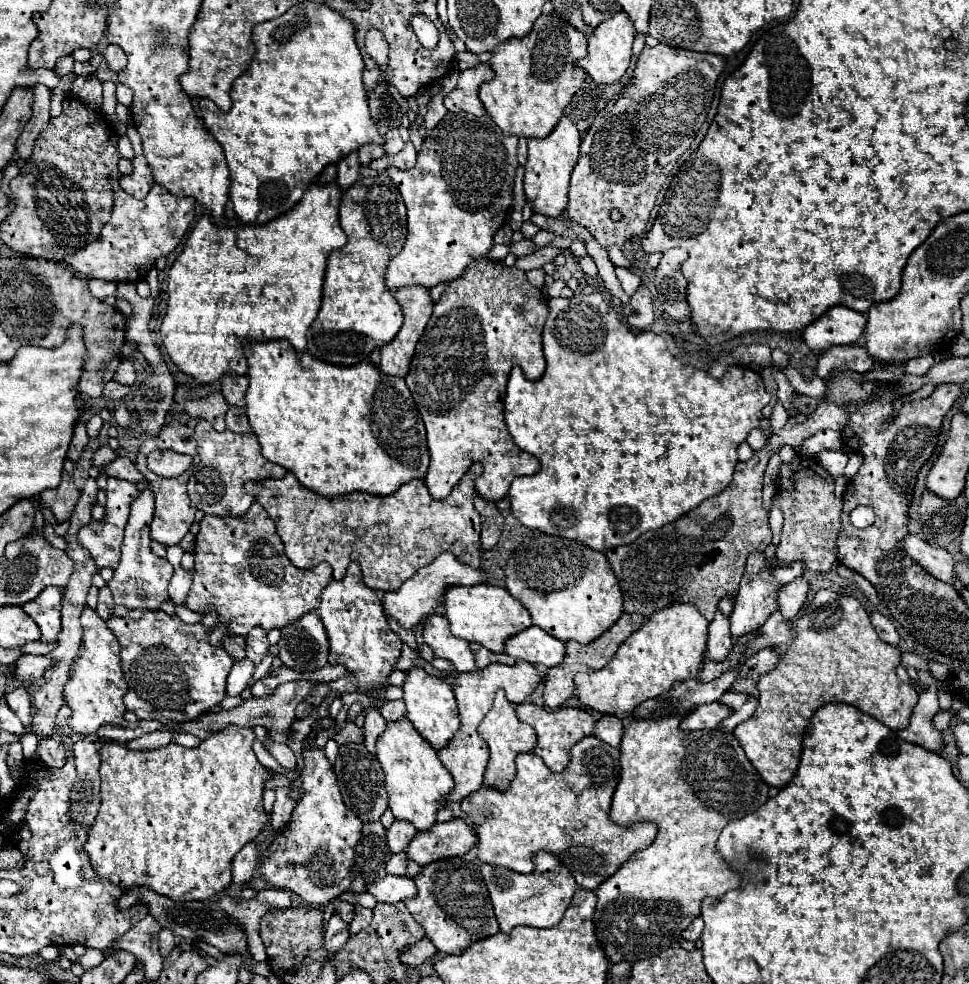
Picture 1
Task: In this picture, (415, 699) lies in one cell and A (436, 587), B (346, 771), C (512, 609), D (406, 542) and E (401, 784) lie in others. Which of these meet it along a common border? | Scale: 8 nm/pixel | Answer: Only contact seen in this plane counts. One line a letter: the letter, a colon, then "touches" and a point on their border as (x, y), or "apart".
A: apart
B: apart
C: apart
D: apart
E: touches (420, 734)

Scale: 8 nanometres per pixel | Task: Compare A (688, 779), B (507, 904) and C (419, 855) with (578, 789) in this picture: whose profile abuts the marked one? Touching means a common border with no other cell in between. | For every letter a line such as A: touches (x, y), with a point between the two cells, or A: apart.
A: touches (626, 825)
B: touches (532, 865)
C: touches (476, 834)

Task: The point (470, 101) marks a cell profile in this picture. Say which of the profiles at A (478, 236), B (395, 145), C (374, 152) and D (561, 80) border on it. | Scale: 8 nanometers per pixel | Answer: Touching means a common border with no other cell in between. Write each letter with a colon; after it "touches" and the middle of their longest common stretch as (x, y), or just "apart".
A: touches (467, 112)
B: apart
C: apart
D: touches (482, 84)

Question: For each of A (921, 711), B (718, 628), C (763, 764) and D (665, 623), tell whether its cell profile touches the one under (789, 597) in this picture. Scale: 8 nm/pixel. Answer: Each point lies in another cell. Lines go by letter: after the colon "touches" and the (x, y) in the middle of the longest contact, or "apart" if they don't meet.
A: apart
B: apart
C: touches (799, 611)
D: apart

